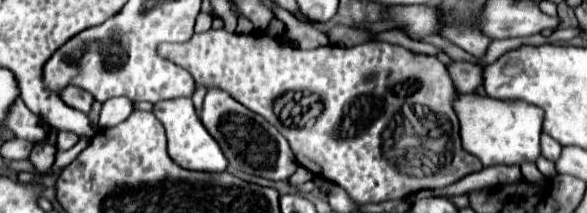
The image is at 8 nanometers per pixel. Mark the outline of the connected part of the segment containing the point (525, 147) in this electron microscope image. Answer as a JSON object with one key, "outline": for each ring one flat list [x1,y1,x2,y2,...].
{"outline":[[459,94,455,100,455,110,461,122,463,148,481,158,483,166,521,166,523,162,535,162,541,156,545,112,539,106,513,100,495,100,485,94]]}

